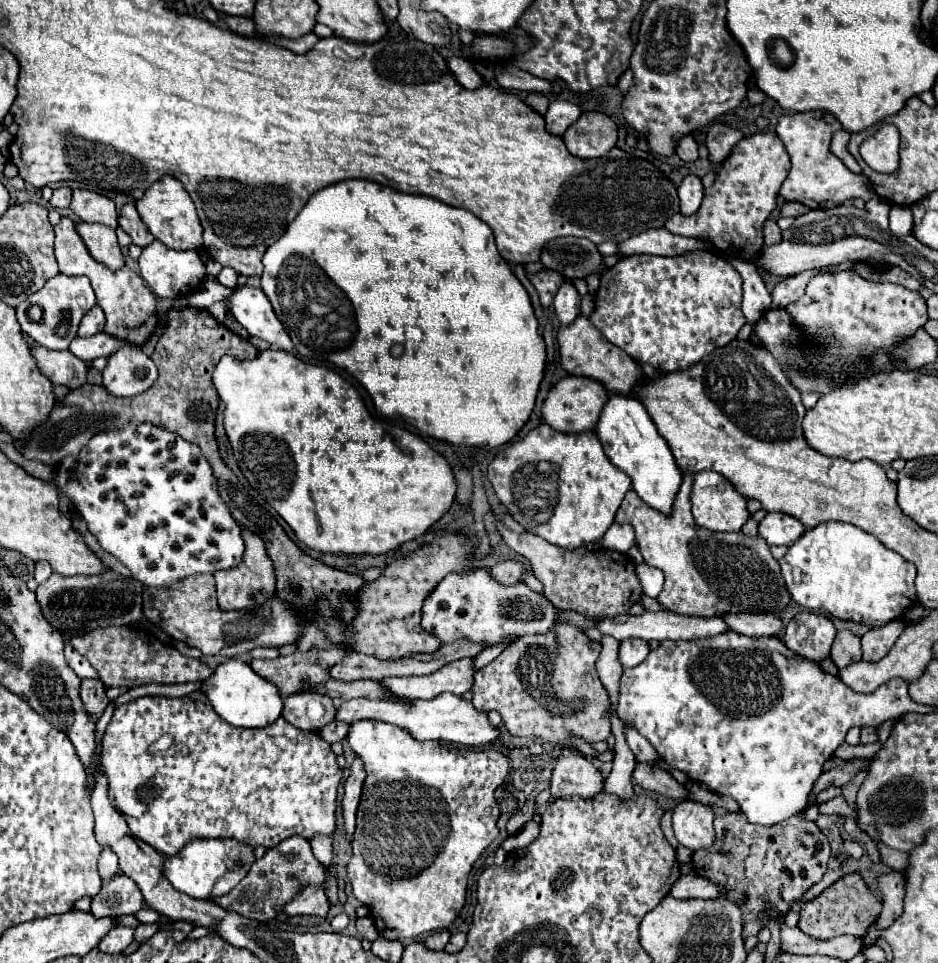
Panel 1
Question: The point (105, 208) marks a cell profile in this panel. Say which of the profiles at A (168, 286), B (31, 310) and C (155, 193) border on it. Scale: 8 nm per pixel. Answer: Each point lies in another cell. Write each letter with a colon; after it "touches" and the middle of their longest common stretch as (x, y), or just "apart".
A: apart
B: apart
C: apart

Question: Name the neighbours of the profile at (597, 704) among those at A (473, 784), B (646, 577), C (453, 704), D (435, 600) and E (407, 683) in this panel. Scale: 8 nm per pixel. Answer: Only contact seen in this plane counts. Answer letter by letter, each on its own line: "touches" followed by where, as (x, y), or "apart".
A: apart
B: apart
C: touches (478, 709)
D: touches (536, 633)
E: touches (473, 680)

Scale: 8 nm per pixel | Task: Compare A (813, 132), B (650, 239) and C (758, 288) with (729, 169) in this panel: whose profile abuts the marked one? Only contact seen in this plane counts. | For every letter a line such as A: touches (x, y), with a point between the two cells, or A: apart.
A: touches (789, 159)
B: touches (680, 234)
C: touches (742, 259)

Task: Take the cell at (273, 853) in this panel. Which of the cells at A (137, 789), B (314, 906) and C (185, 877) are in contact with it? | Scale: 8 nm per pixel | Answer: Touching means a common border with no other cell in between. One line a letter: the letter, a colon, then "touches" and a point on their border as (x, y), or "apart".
A: touches (289, 837)
B: touches (298, 892)
C: touches (238, 883)

